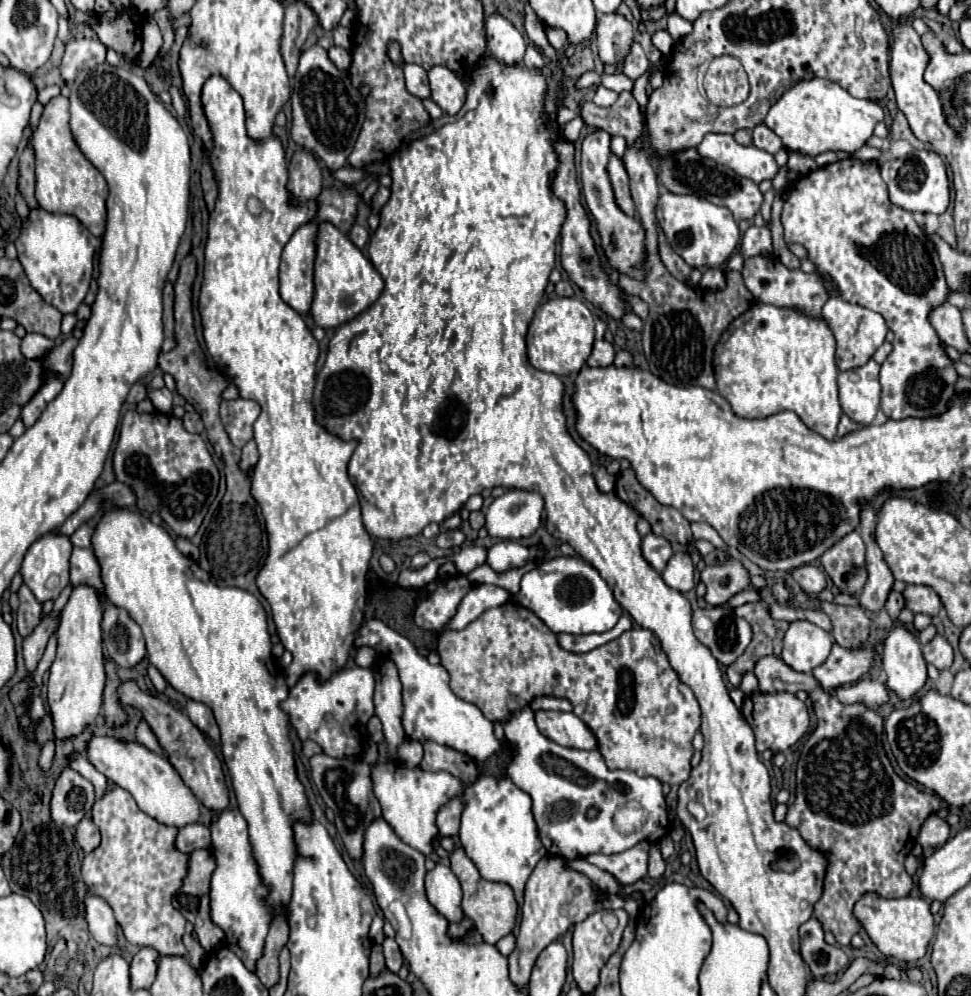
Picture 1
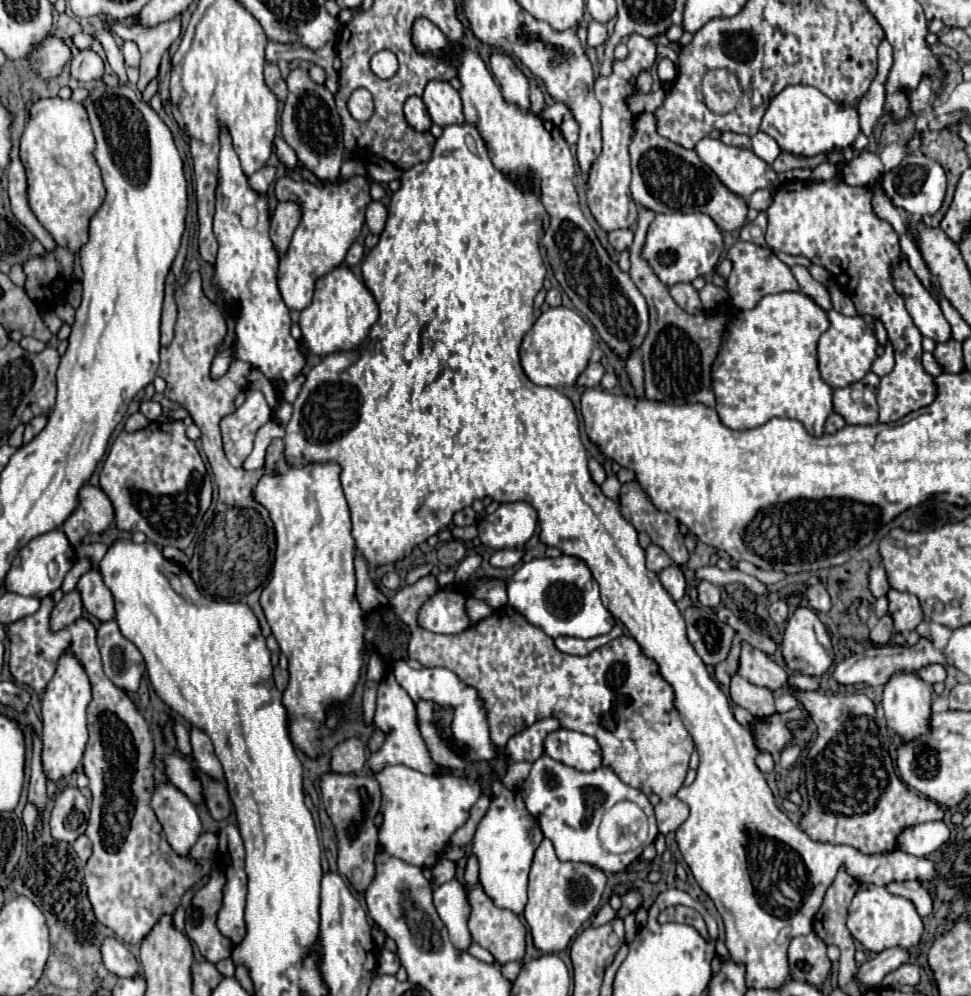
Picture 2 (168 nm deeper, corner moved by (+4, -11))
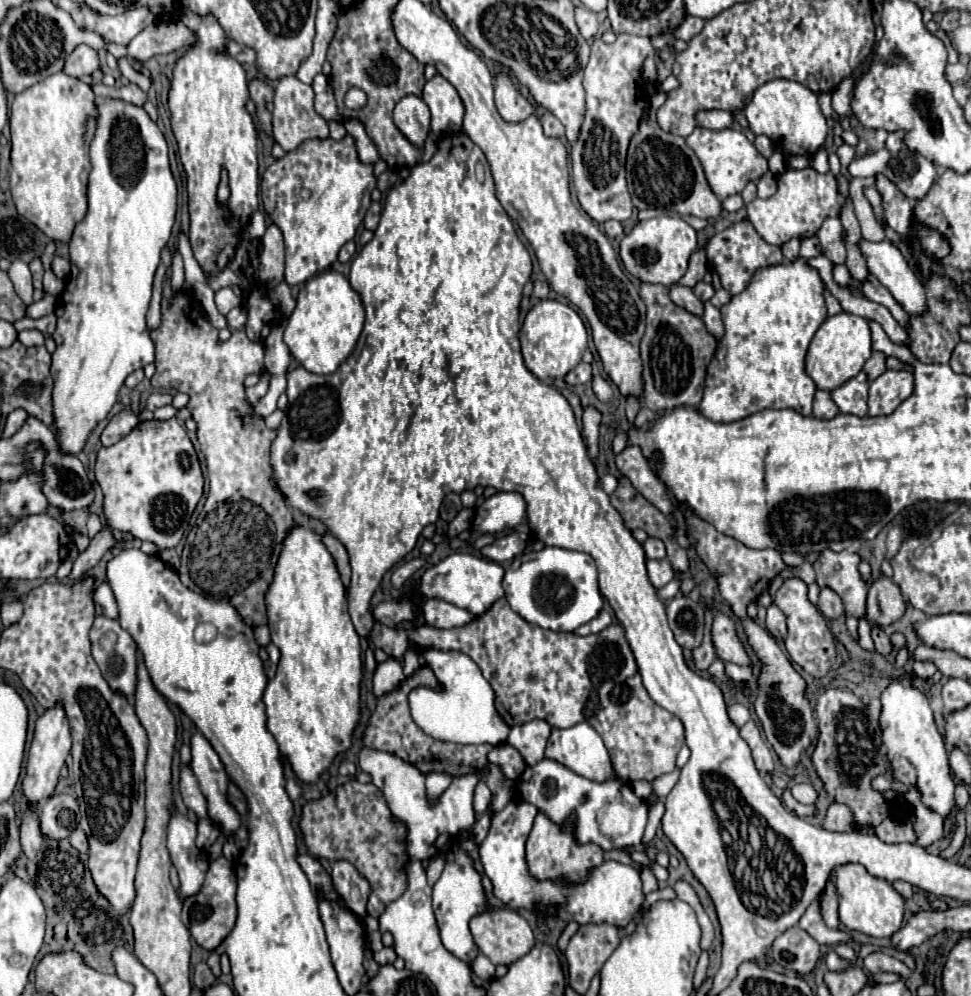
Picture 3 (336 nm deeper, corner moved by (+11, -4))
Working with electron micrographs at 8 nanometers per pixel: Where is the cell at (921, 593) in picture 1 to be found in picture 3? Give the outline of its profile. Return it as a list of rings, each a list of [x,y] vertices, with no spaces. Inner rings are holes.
[[[880,577],[872,583],[868,591],[868,611],[866,617],[880,627],[892,625],[898,619],[902,619],[906,611],[906,601],[898,589],[896,583],[892,583],[888,577]]]

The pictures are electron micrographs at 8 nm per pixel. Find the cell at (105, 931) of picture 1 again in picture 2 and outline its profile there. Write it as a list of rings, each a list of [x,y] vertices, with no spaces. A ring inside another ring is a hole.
[[[105,940],[103,948],[103,964],[107,970],[111,970],[113,974],[121,976],[121,978],[135,978],[141,974],[141,966],[135,960],[135,956],[127,950],[127,946],[123,946],[121,942],[113,940]]]

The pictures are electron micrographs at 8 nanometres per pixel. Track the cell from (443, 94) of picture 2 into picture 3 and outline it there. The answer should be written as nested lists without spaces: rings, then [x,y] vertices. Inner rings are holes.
[[[434,75],[422,91],[422,99],[432,113],[432,131],[436,137],[452,135],[462,129],[464,105],[458,91],[442,77]]]

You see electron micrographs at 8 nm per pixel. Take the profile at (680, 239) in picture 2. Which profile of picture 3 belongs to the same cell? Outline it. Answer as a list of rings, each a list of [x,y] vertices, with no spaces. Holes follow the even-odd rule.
[[[660,215],[640,221],[620,243],[622,263],[634,277],[644,283],[662,283],[666,287],[682,279],[694,251],[698,251],[696,231],[682,217],[672,215]]]

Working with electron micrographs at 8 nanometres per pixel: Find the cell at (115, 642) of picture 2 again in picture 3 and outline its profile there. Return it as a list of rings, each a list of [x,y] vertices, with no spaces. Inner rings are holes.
[[[96,617],[92,631],[92,655],[104,679],[114,691],[132,695],[136,689],[136,643],[118,621]]]

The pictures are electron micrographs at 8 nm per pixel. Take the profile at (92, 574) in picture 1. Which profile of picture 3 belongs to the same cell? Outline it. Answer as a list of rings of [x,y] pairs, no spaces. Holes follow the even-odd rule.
[[[100,583],[94,591],[94,605],[96,605],[96,615],[104,615],[110,619],[118,619],[118,607],[114,593],[108,583]]]

